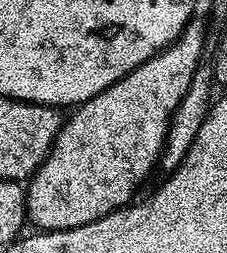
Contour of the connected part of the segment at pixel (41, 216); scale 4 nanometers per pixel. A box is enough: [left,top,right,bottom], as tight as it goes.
[25,20,208,230]

